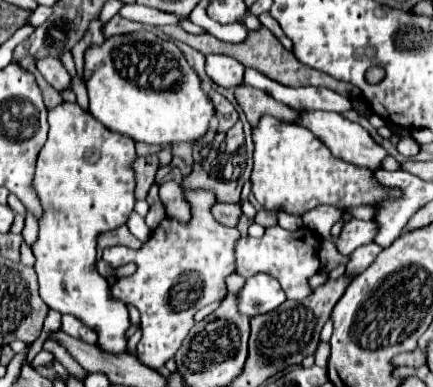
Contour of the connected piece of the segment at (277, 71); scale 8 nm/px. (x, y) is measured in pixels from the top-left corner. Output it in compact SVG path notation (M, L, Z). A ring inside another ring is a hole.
M164 25L164 27L156 27L160 33L176 39L176 41L182 41L190 47L194 47L196 51L200 51L202 55L210 55L210 53L218 53L218 55L230 55L234 59L238 59L240 63L244 63L246 67L250 69L256 69L260 73L264 73L266 77L270 79L276 79L278 83L282 85L288 85L288 87L302 87L302 85L318 85L318 87L326 87L326 89L332 89L340 95L346 95L348 99L356 99L360 95L360 89L356 89L354 85L348 85L348 83L342 83L342 81L336 81L334 77L328 77L326 73L320 73L308 65L300 65L300 61L296 61L294 53L284 49L282 43L266 29L266 27L260 27L256 31L248 31L248 37L246 41L242 43L224 43L212 35L192 35L192 33L186 33L182 27L178 25Z

